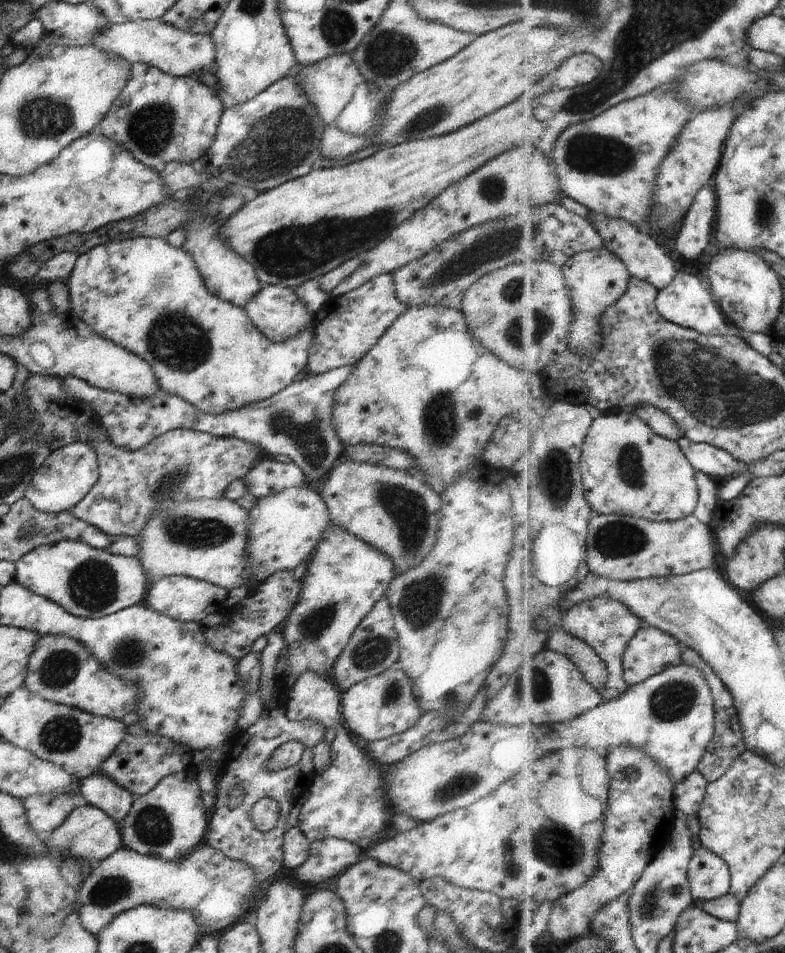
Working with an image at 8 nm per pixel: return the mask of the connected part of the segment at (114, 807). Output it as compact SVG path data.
M100 772L80 779L79 792L88 805L103 810L117 824L122 823L135 799L131 792Z

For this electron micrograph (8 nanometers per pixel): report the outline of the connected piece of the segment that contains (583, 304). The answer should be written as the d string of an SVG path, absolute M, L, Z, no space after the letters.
M606 246L599 251L584 251L574 255L563 269L576 306L580 308L580 312L592 314L594 318L600 318L606 310L614 307L627 294L633 277L628 265Z

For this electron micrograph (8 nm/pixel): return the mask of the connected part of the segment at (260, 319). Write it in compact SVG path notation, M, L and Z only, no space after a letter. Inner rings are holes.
M263 285L244 306L248 318L256 328L275 343L289 341L299 332L313 326L315 313L300 300L293 289L280 285Z

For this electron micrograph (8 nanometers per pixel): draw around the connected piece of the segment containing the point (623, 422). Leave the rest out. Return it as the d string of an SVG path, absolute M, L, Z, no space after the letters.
M630 409L597 413L595 423L583 446L583 479L587 499L600 515L616 513L650 519L679 521L694 515L701 497L697 468L678 441L663 437Z

